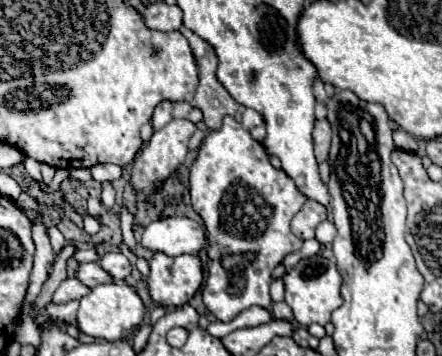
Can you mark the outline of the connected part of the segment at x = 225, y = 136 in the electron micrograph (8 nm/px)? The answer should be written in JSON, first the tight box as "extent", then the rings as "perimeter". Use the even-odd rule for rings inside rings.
{"extent":[189,116,307,322],"perimeter":[[[225,116],[223,126],[211,134],[201,144],[199,156],[189,172],[189,192],[195,212],[203,218],[207,228],[207,256],[209,256],[209,278],[203,286],[203,302],[207,310],[221,322],[233,320],[241,310],[251,306],[269,308],[273,304],[269,296],[269,286],[273,282],[271,272],[281,260],[301,248],[301,240],[291,232],[291,218],[303,208],[307,196],[295,186],[295,182],[283,172],[271,166],[269,156],[257,140],[251,138],[237,120]]]}

